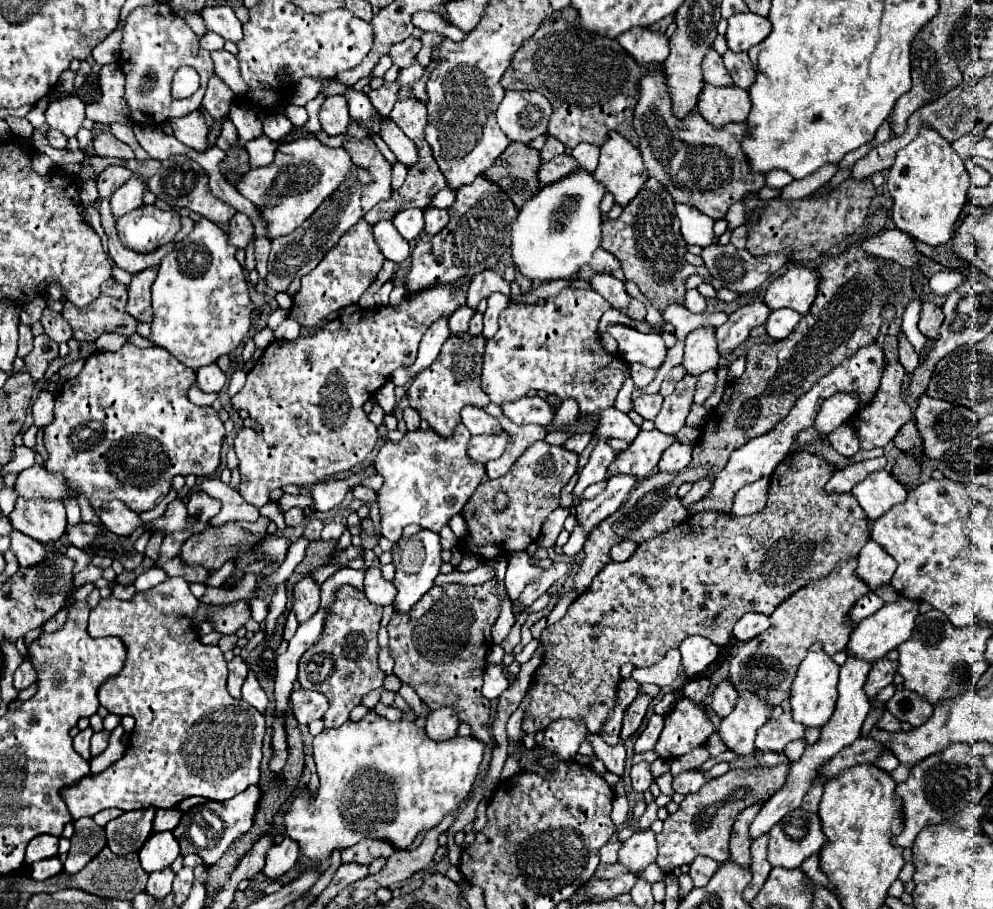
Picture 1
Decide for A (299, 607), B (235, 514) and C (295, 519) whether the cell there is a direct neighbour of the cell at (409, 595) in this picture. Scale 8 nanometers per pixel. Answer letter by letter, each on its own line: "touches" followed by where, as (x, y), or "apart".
A: apart
B: apart
C: apart

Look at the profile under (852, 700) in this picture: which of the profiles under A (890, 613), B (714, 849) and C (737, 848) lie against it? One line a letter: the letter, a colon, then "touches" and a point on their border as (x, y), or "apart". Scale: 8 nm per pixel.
A: touches (860, 656)
B: touches (781, 785)
C: touches (753, 820)

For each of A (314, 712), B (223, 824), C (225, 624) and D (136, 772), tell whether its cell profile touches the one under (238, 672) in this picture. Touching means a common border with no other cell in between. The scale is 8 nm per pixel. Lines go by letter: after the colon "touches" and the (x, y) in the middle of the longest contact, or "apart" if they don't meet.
A: apart
B: apart
C: apart
D: touches (226, 684)

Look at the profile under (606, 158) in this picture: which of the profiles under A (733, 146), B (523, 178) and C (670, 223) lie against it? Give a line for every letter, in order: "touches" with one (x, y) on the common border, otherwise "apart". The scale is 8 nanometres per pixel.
A: touches (643, 161)
B: apart
C: touches (638, 192)

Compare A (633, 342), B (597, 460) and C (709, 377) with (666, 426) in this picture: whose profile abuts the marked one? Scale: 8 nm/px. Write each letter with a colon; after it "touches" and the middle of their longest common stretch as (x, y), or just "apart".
A: apart
B: apart
C: touches (695, 388)

